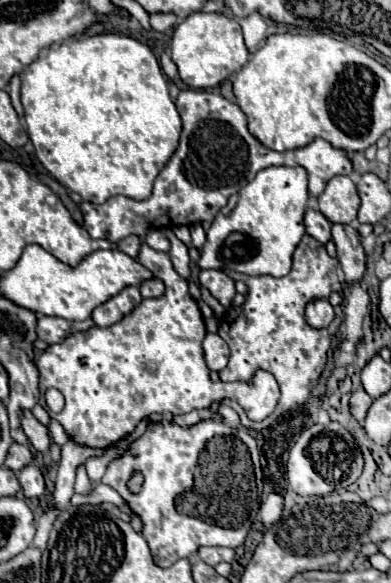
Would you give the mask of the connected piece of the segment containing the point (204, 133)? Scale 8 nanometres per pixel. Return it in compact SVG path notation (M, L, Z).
M183 90L175 100L177 112L183 122L181 142L167 166L159 172L153 184L153 194L143 200L131 200L125 196L113 196L105 204L81 204L83 226L91 238L103 238L117 242L127 236L139 236L141 240L153 228L189 226L195 222L211 222L215 214L227 204L229 196L249 184L255 174L269 166L303 166L309 176L309 194L319 196L325 184L337 174L353 174L353 164L347 154L329 142L317 138L305 148L275 152L265 148L249 130L243 110L223 98L221 94L207 90Z

